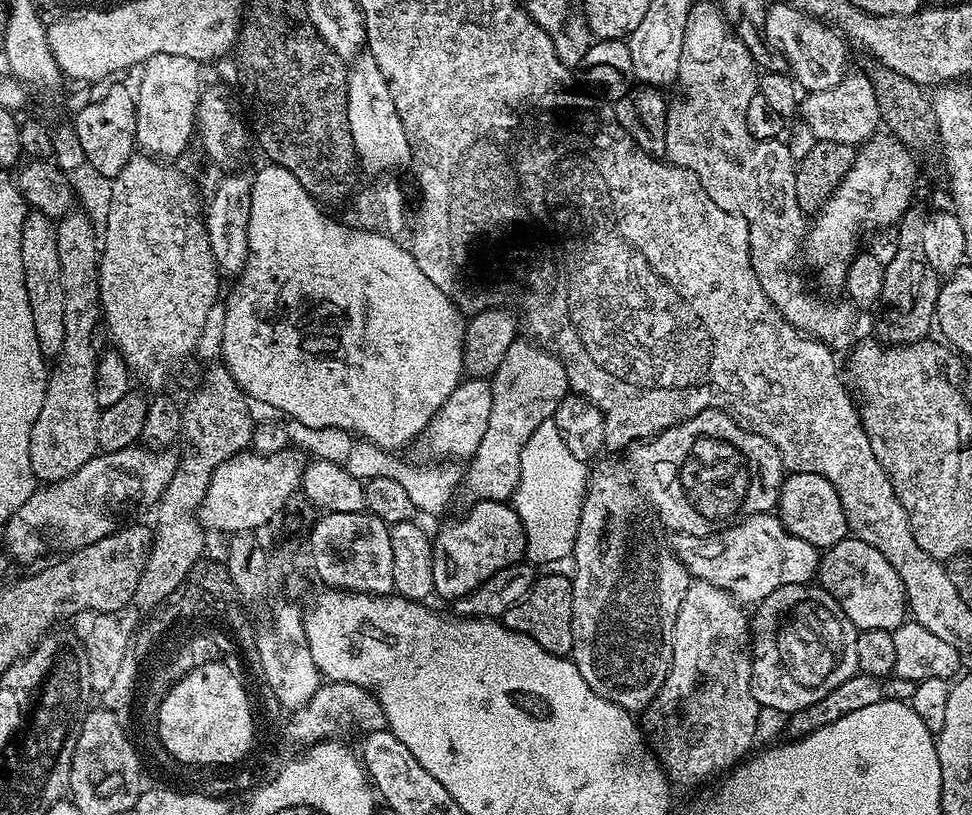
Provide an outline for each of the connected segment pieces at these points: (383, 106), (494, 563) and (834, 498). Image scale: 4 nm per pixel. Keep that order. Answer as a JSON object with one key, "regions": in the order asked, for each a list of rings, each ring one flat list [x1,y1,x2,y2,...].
{"regions":[[[366,50,361,52,351,61,348,69,348,125,359,163,373,164,376,168,392,168,403,160,411,161,413,146,402,126,402,118,398,118,398,110,394,110,394,98,390,95,386,78,373,56]],[[480,500,471,506,464,520,446,525,432,540,435,595,447,602,470,594,496,571,517,563,526,552,524,527,511,503]],[[792,472,785,475,784,484,780,488,778,515,790,534,802,538,802,542,810,542,810,546,818,550,832,548,850,536,838,490,834,490,834,486,830,486,822,474]]]}

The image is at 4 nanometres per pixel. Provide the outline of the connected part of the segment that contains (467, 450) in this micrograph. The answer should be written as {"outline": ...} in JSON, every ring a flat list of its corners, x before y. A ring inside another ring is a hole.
{"outline":[[471,377,461,381,430,420,426,430,413,441,415,459,420,462,436,462,443,459,444,454,451,454,449,457,454,460,471,459,481,445,482,436,489,425,492,402,492,385,487,379]]}

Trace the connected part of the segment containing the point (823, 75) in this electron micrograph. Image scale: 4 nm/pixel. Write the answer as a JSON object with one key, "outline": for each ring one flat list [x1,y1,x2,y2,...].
{"outline":[[769,3,767,5,764,13,764,36,767,38,769,44,786,58,788,72,791,73,797,85,805,93,830,90,830,86,838,86,838,82,842,82,842,78,849,71,848,52,850,53,850,48,844,37,835,28,829,28,821,20,807,16,801,8,796,7,795,3]]}

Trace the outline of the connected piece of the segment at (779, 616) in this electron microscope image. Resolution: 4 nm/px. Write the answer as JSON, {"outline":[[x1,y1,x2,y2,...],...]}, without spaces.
{"outline":[[811,583,795,584,794,586,782,586,778,590,774,590,774,594,770,594,759,604,755,605,754,615,750,620,750,651,752,654,752,693,754,698,760,704,761,709,768,710,773,708,776,712,784,712,791,714,802,710,818,702,820,698,826,697,830,691,838,686,842,686,842,682,846,682,858,672,858,642,856,641,857,628,854,622,850,622,850,618,846,618,846,614,842,610,842,606,838,606,838,602,834,602,834,598,829,592,824,591,819,586,813,586]]}

